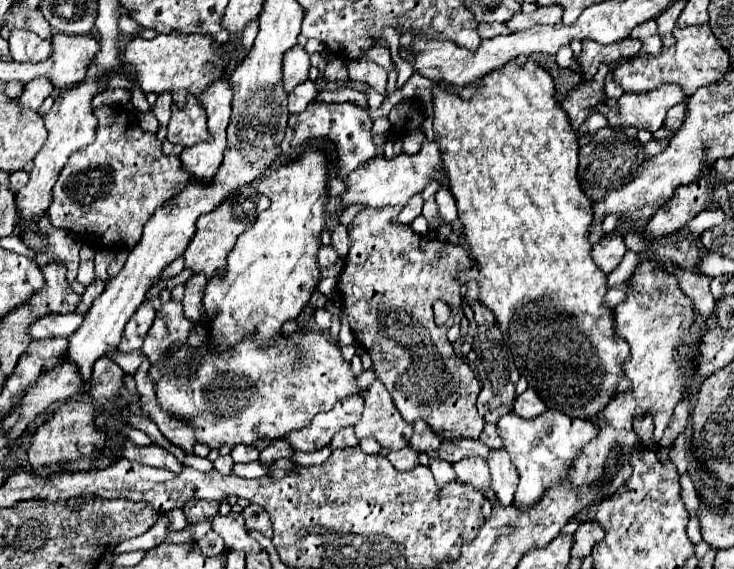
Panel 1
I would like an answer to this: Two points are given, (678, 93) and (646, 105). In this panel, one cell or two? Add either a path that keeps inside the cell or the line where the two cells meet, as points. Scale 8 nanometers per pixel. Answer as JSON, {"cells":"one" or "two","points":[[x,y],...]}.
{"cells":"one","points":[[662,103]]}

